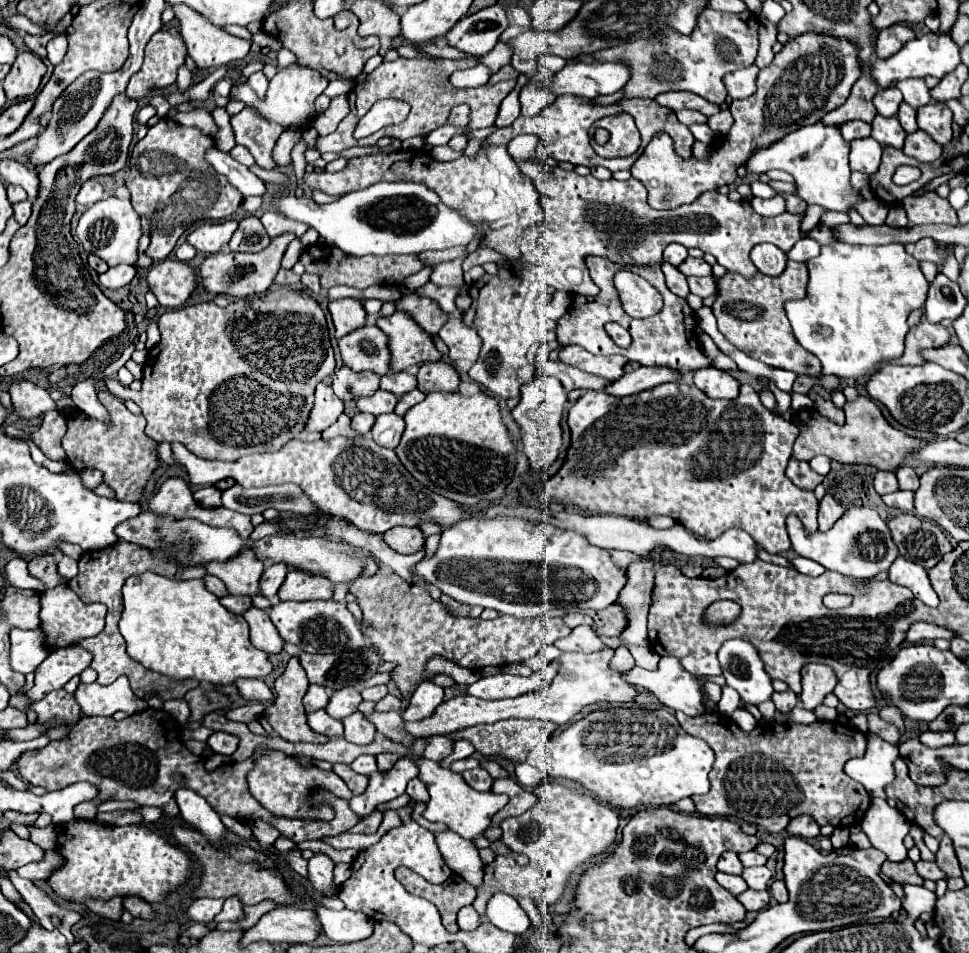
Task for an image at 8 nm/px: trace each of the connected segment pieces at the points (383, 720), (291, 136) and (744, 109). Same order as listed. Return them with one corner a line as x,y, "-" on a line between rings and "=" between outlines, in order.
398,709
398,711
388,711
388,713
378,713
378,711
374,711
374,713
366,715
366,717
376,725
376,729
378,729
384,737
396,739
396,741
402,741
402,743
412,743
412,741
414,741
412,735
408,735
408,733
402,731
402,709
=
286,129
286,131
278,137
278,141
276,141
274,149
272,149
272,159
276,161
278,167
292,163
290,153
292,153
292,149
294,149
294,145
296,145
298,141
300,141
300,129
298,129
298,131
296,131
296,129
=
804,33
798,39
790,39
774,61
758,71
756,93
742,101
730,103
734,125
726,137
720,137
720,147
710,147
712,153
706,161
682,159
674,151
670,135
654,135
644,153
632,165
632,177
640,179
648,189
648,203
654,209
674,209
684,203
692,203
706,189
730,185
736,181
738,165
744,165
750,153
762,145
770,145
790,131
818,123
826,113
840,107
856,79
860,77
858,55
848,39
832,39
830,35

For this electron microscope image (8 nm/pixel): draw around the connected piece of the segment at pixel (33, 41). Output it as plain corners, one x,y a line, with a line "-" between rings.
46,33
46,35
24,35
24,43
26,43
26,47
34,53
34,55
38,55
38,57
46,57
46,43
54,37
56,33

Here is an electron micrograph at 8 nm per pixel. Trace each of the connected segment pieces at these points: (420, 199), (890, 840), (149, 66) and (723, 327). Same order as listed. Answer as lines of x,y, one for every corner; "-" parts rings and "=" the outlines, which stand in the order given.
382,181
362,191
352,191
338,201
320,205
308,197
276,193
270,205
288,219
310,225
320,233
326,245
338,247
346,255
406,255
428,249
448,249
454,245
468,245
476,227
464,221
456,211
446,207
440,197
422,183
=
872,799
860,827
868,835
872,847
884,851
890,861
906,859
908,849
904,847
902,839
906,837
910,823
898,809
892,809
886,799
=
176,25
158,31
146,45
146,57
142,69
128,81
126,95
130,99
144,99
152,89
168,87
176,81
178,67
186,61
186,47
=
788,261
786,269
778,277
756,273
754,279
744,279
736,273
726,273
718,285
718,299
712,311
718,319
718,331
740,351
750,357
780,369
794,371
796,375
822,375
819,359
806,351
794,337
790,321
786,319
784,303
806,297
808,269
806,263

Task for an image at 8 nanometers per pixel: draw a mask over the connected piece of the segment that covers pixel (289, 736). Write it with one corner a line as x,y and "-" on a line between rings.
292,657
286,665
286,671
276,679
274,683
274,691
276,691
276,699
272,705
268,705
262,713
262,717
272,725
272,729
276,731
276,735
280,735
282,739
286,741
306,741
306,743
326,743
328,737
326,735
320,735
316,731
310,729
310,725
306,723
306,711
302,707
302,697
308,689
308,677
306,673
302,671
300,663
298,663
298,657

